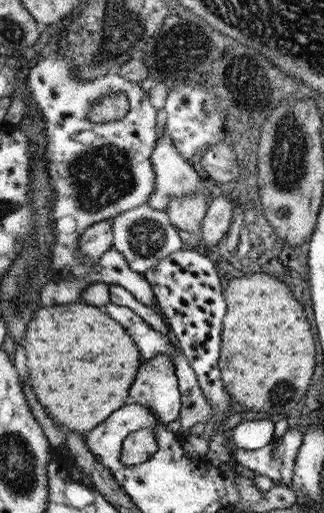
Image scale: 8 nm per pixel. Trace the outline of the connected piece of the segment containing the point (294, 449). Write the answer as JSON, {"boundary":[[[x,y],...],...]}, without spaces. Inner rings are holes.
{"boundary":[[[288,427],[279,440],[272,440],[268,445],[253,450],[236,447],[231,431],[224,430],[222,433],[228,437],[227,447],[233,451],[237,467],[248,473],[259,473],[289,485],[292,481],[295,459],[302,445],[304,434],[298,428]]]}

